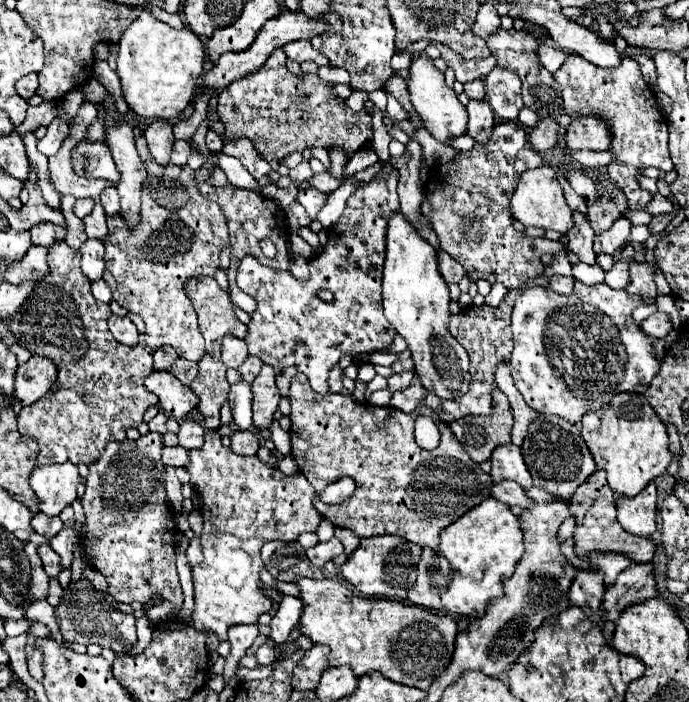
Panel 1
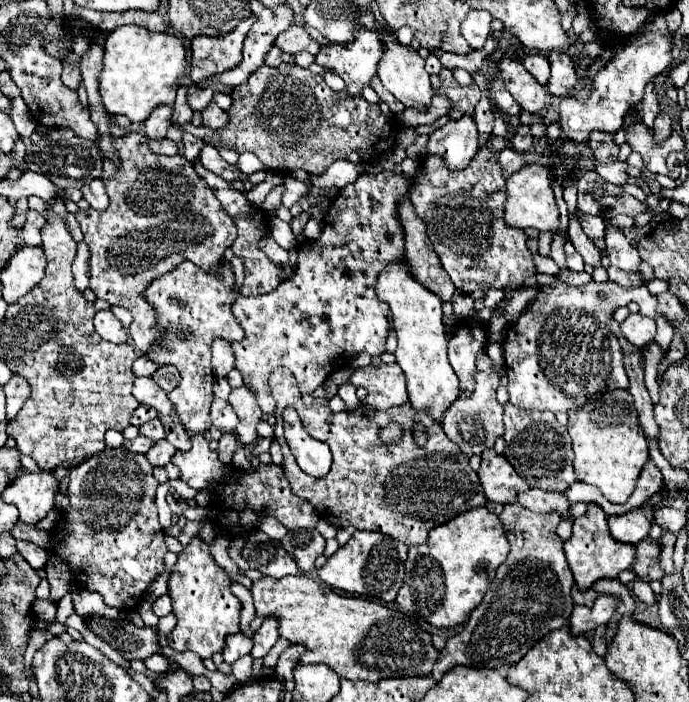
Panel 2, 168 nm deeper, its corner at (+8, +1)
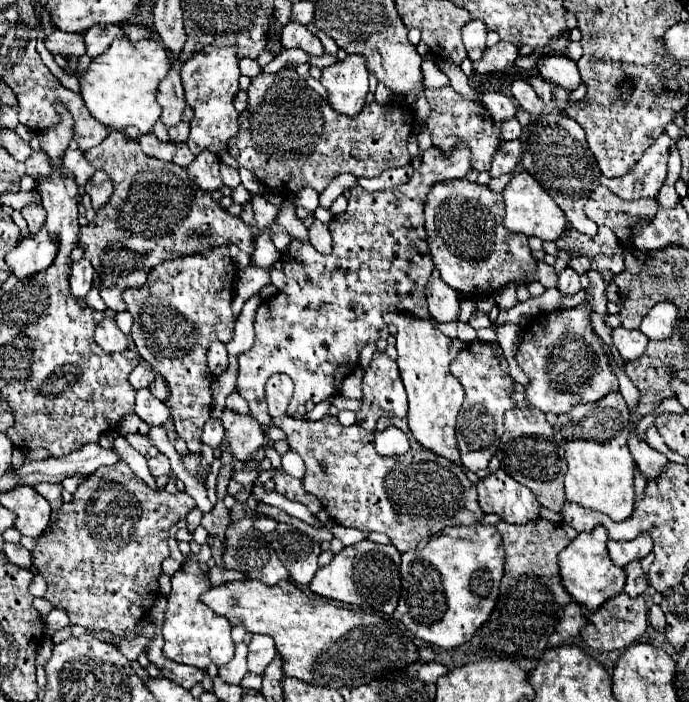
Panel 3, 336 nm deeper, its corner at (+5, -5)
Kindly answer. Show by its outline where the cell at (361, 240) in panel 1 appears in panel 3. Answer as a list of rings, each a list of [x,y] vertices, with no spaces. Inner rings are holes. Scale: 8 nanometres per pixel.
[[[465,143],[453,149],[451,157],[445,157],[439,149],[431,147],[423,153],[421,167],[413,173],[407,185],[383,189],[383,191],[365,191],[355,185],[349,195],[349,207],[343,215],[335,215],[329,223],[329,231],[333,235],[333,251],[329,255],[319,255],[311,249],[309,241],[291,239],[289,247],[281,253],[283,273],[287,277],[287,285],[269,301],[263,301],[255,315],[255,343],[249,351],[239,355],[239,393],[249,403],[251,415],[259,421],[259,425],[271,423],[267,405],[265,405],[265,383],[273,373],[291,375],[295,385],[295,405],[303,405],[305,401],[321,403],[341,391],[343,379],[357,367],[359,353],[367,341],[387,339],[389,331],[381,319],[383,311],[409,311],[417,317],[429,317],[425,305],[425,285],[435,269],[425,223],[423,223],[423,207],[425,197],[437,181],[463,179],[471,169],[471,155]]]

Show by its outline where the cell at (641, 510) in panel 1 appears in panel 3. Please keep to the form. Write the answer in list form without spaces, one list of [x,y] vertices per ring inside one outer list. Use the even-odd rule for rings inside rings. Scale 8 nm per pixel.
[[[639,535],[631,541],[609,541],[607,543],[609,557],[619,567],[625,567],[629,561],[641,561],[643,557],[651,553],[651,547],[653,547],[653,541],[649,535]]]

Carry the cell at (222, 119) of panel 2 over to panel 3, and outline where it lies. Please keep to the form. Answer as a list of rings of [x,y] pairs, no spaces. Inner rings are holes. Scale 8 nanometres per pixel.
[[[205,47],[201,53],[183,63],[181,79],[185,87],[185,101],[193,109],[187,139],[193,155],[199,155],[205,149],[221,155],[227,151],[229,139],[239,133],[239,113],[233,107],[233,97],[239,93],[239,77],[241,73],[235,47]]]

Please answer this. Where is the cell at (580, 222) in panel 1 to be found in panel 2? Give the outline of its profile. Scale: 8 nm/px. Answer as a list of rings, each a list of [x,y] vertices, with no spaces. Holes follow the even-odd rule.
[[[570,239],[564,243],[564,251],[566,251],[566,267],[570,271],[584,271],[584,259],[582,255],[574,249],[574,245],[570,243]]]

